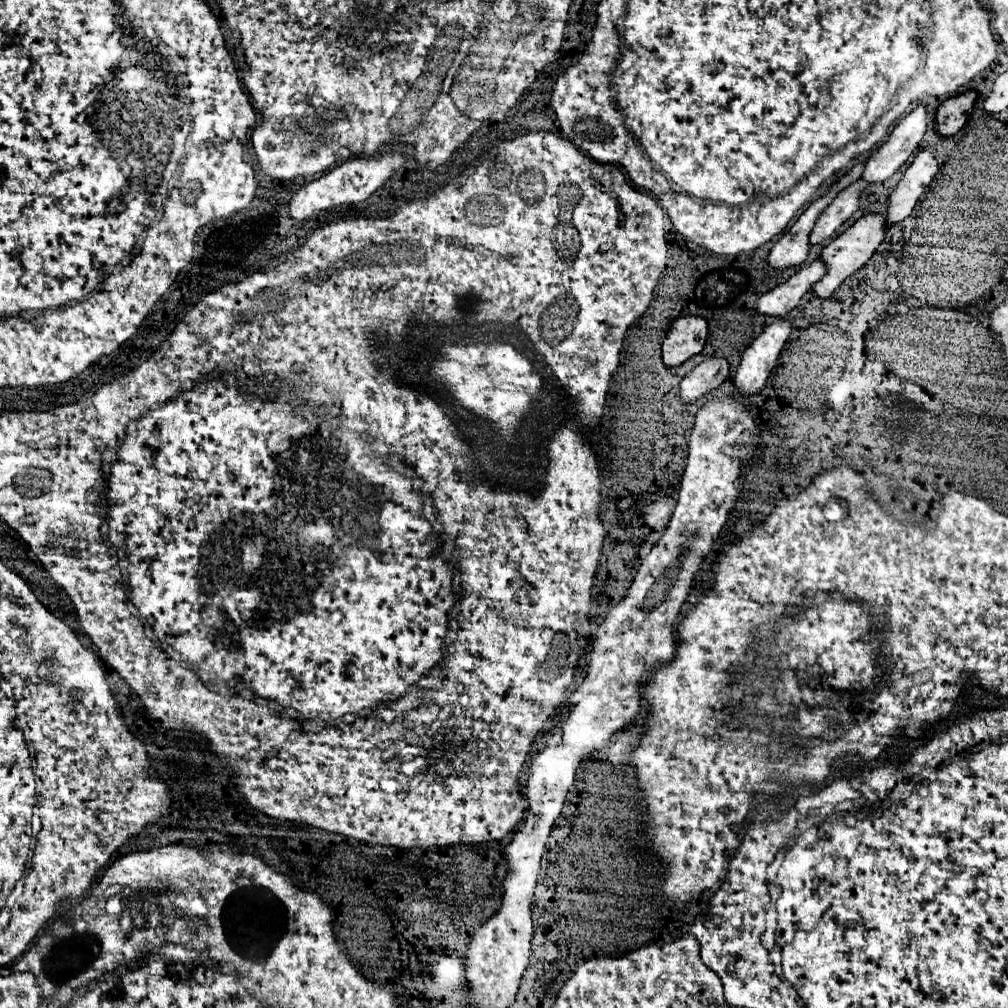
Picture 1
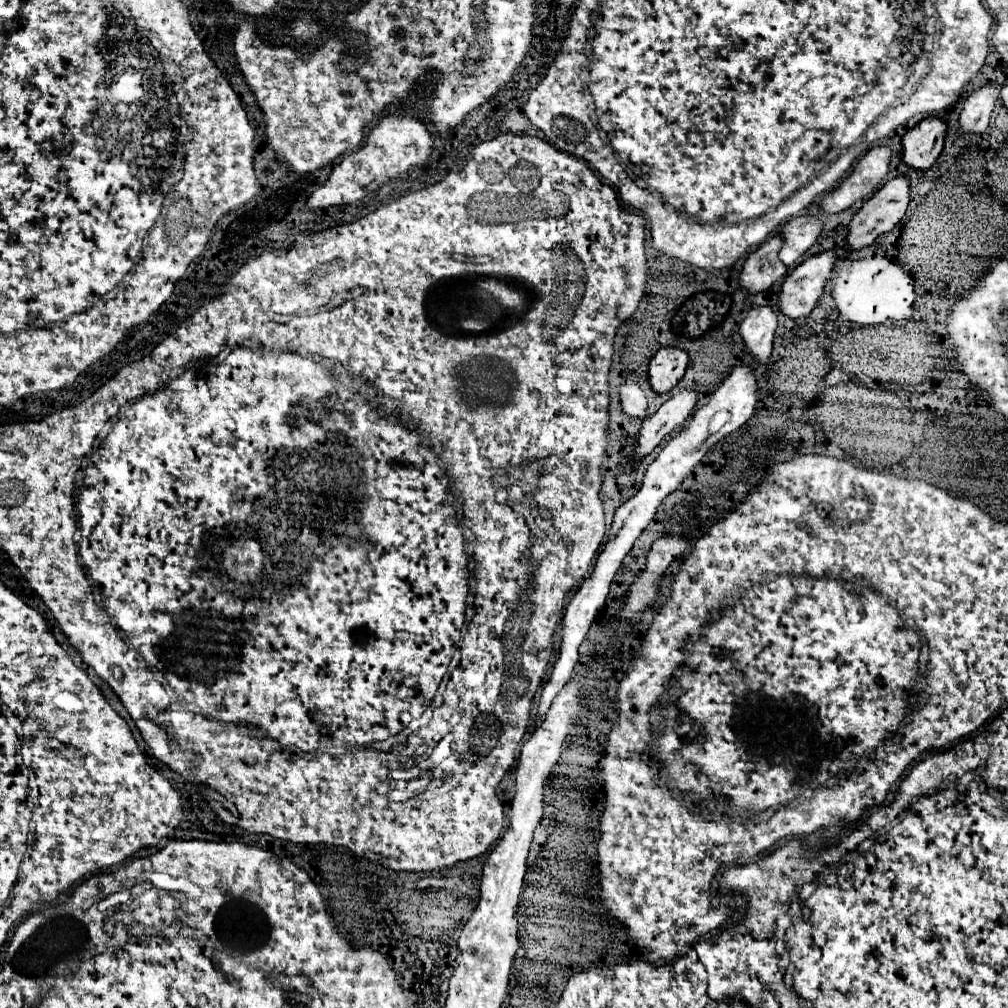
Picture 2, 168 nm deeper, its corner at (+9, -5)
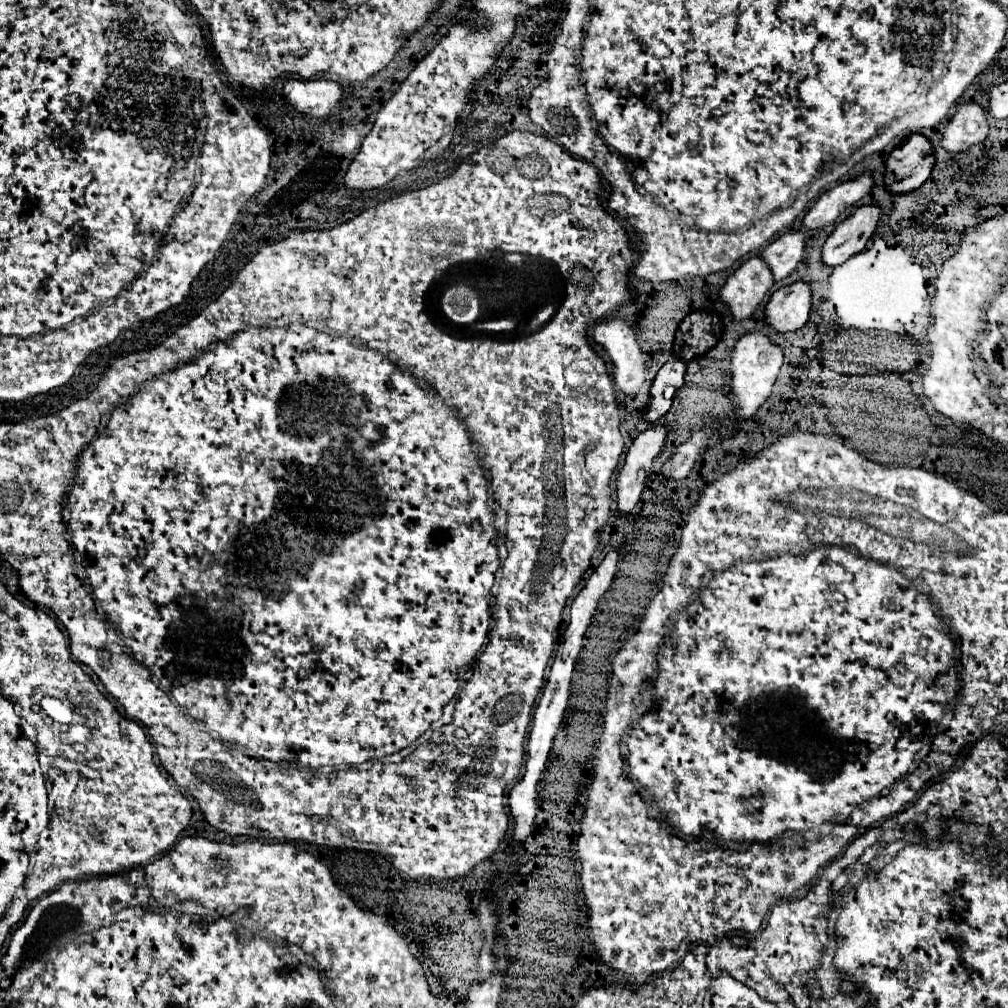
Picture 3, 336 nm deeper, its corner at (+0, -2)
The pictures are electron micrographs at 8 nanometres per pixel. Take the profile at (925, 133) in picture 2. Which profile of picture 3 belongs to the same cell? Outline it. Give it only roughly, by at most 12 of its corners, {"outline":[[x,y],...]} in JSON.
{"outline":[[909,134],[887,158],[891,192],[919,188],[935,166],[931,140]]}

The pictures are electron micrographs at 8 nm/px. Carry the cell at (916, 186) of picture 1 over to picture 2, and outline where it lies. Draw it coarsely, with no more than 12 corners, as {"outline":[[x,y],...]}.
{"outline":[[890,179],[852,217],[850,251],[872,245],[906,213],[910,185]]}

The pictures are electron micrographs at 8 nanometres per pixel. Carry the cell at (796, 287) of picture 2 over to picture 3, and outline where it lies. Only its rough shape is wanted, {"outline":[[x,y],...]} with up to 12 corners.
{"outline":[[807,282],[779,288],[765,308],[779,334],[809,320]]}

